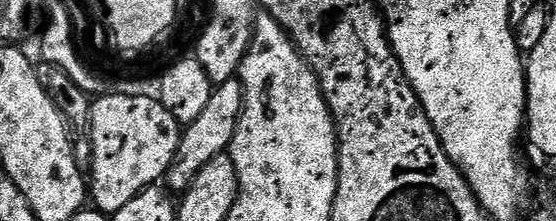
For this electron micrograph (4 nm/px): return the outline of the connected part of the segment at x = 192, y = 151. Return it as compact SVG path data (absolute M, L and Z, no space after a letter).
M241 80L225 81L223 85L215 88L214 94L208 101L208 107L204 107L204 111L196 115L196 119L185 126L182 141L178 144L178 155L174 158L174 163L164 178L165 184L175 194L185 193L196 179L196 175L209 161L229 150L238 130L238 121L242 117L243 100L244 90Z

